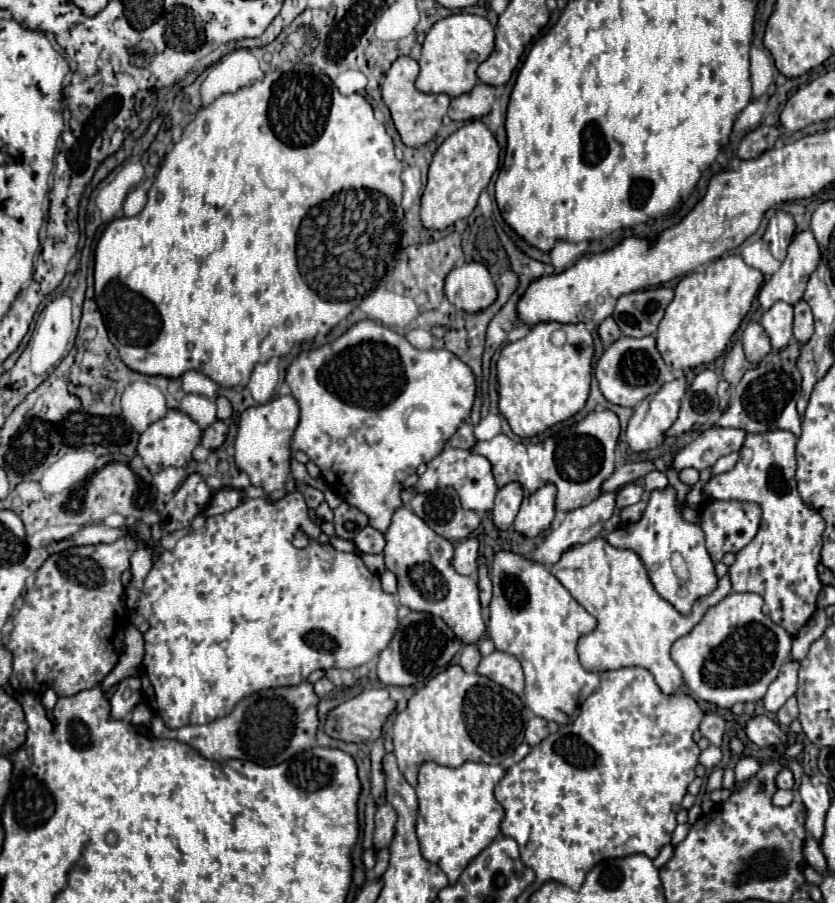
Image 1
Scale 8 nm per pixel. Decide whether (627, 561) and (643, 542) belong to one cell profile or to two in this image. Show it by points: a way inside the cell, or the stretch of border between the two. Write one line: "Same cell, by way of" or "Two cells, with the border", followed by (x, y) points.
Two cells, with the border (602, 535), (611, 546), (635, 552), (645, 565), (649, 580), (653, 583), (655, 590), (681, 614), (686, 615)

